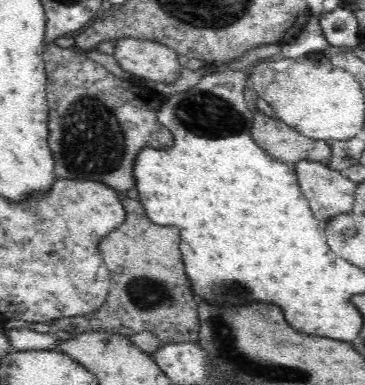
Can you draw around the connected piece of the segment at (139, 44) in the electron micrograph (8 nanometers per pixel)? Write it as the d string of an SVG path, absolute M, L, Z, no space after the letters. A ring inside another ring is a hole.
M120 38L113 56L130 75L159 83L175 82L183 69L174 49L148 40Z

